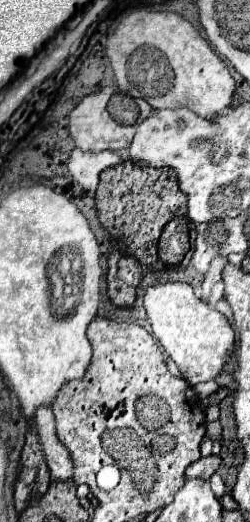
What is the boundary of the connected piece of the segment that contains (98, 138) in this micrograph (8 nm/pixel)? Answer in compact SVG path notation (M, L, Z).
M115 85L103 87L101 91L85 95L73 107L73 111L69 115L69 133L71 133L71 137L79 149L83 149L83 151L105 151L105 149L115 151L115 149L127 147L133 141L135 125L121 125L107 111L107 101L111 99L113 93L115 93Z

